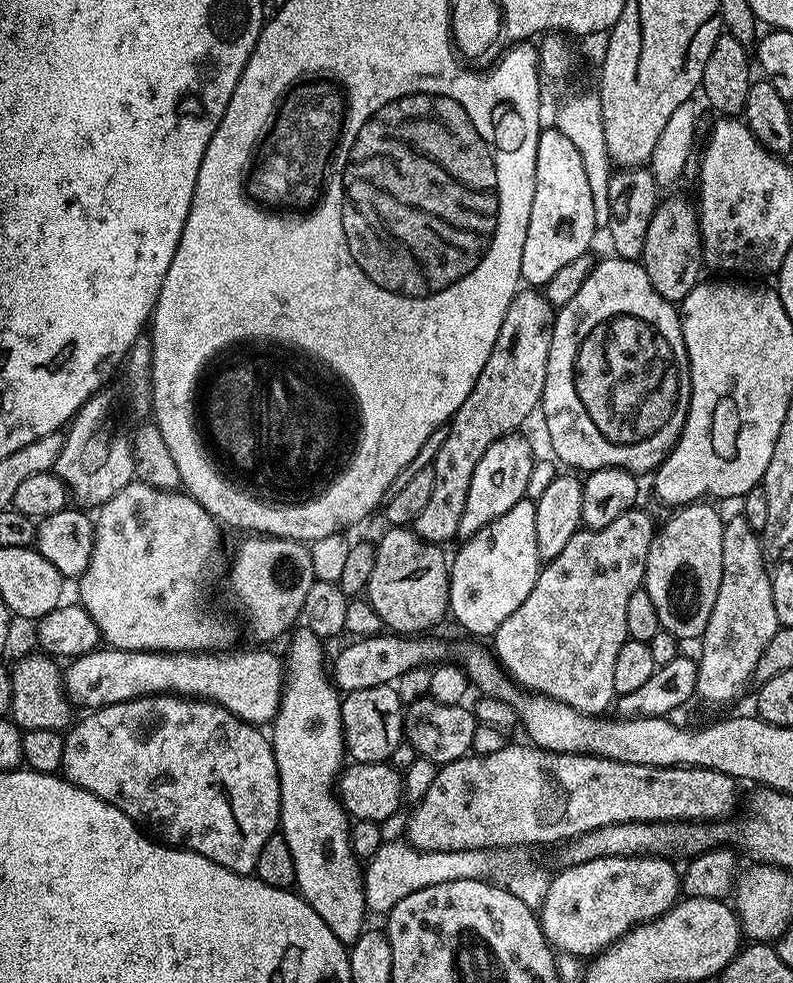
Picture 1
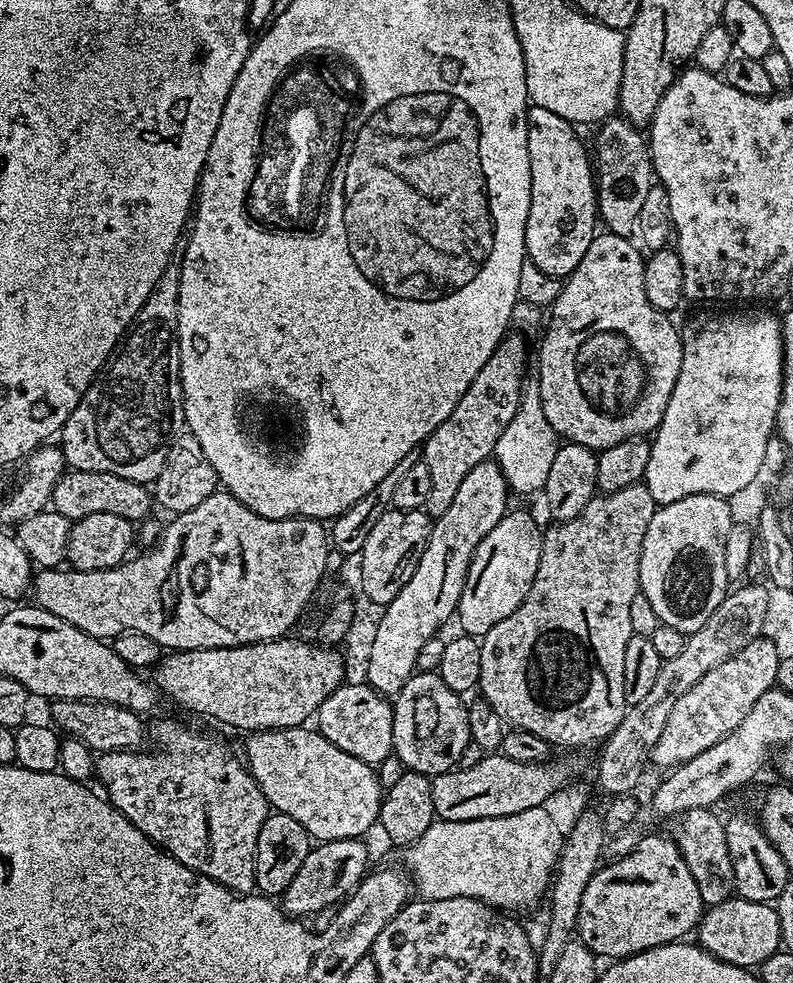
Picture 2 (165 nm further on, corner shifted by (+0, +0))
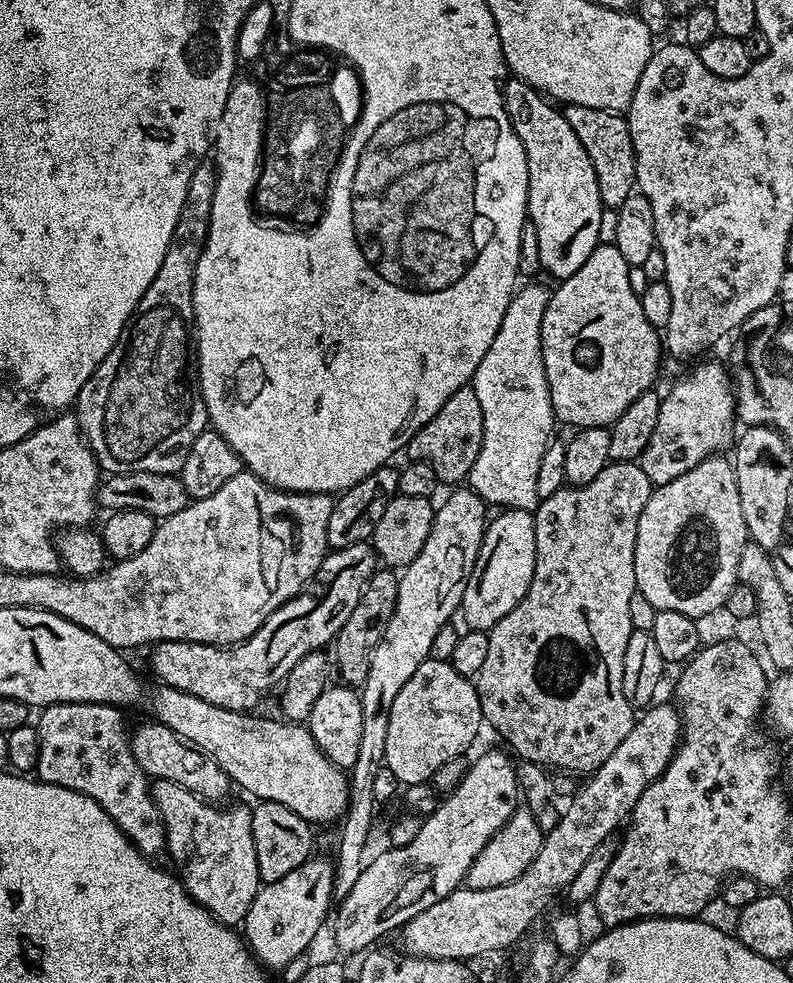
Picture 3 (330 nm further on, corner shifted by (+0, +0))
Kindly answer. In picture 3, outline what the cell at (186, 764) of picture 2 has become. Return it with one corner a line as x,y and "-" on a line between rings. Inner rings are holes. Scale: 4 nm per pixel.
157,780
151,785
152,801
158,806
160,817
164,823
164,842
166,845
167,855
172,855
172,860
176,863
175,871
178,873
180,883
184,885
185,890
188,891
189,896
194,898
194,902
198,902
203,908
210,913
213,918
220,921
222,924
229,926
243,925
248,908
254,902
254,898
258,894
258,890
262,887
260,878
260,871
258,870
258,854
254,850
254,834
252,833
252,808
224,808
228,806
217,806
212,802
205,802
199,796
195,796
190,790
186,790
182,786
172,784
169,780

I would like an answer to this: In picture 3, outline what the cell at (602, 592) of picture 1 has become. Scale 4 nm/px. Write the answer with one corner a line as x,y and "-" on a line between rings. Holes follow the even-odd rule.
609,462
594,478
594,482
579,486
561,486
554,494
543,497
535,510
536,518
536,561
534,562
534,578
518,606
488,629
489,645
481,670
474,677
476,693
480,699
480,715
485,721
492,723
492,728
517,752
521,760
528,760
541,766
553,764
556,768
564,768
565,773
584,772
591,774
599,768
614,750
618,750
622,738
630,734
634,723
634,709
626,702
622,694
622,662
626,658
626,642
630,642
633,632
630,622
630,598
636,590
634,574
634,546
638,534
638,518
652,496
653,484
636,462

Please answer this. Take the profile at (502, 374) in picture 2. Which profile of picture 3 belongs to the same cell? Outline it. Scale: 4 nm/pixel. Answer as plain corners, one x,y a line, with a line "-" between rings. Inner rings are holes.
465,386
450,394
446,406
428,418
418,434
414,434
414,438
407,444
406,452
412,460
425,460
441,485
456,486
467,481
468,471
470,466
474,466
474,458
478,458
483,437
482,406
478,406
474,389

